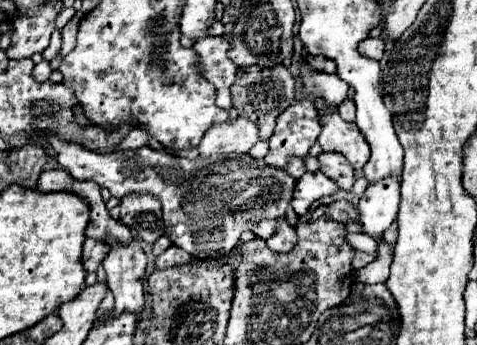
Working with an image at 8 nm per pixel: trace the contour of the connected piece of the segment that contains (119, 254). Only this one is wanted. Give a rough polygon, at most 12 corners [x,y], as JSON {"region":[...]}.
{"region":[[111,245],[103,259],[115,295],[113,317],[143,317],[147,257],[135,245]]}

